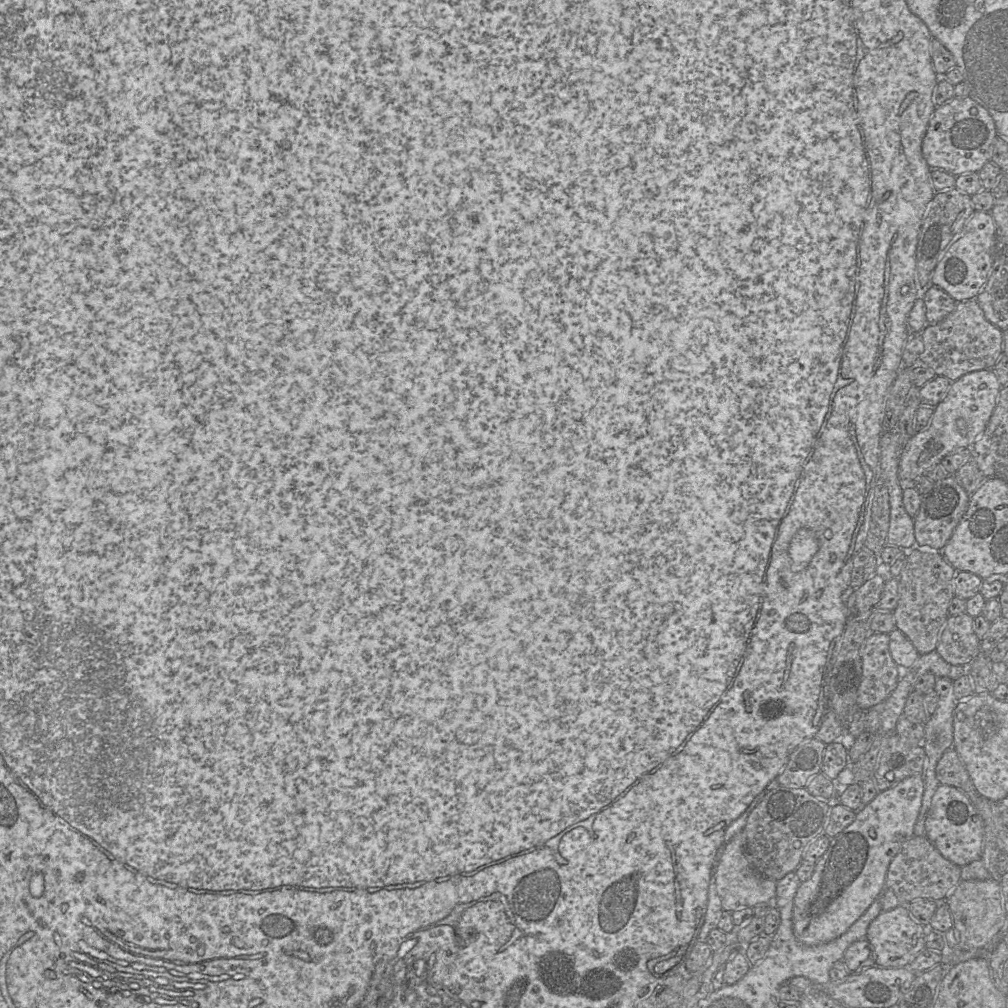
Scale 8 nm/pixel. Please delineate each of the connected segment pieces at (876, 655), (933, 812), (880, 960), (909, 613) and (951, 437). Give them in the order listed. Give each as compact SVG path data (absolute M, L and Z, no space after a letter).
M871 633L861 646L858 707L869 710L883 702L896 688L901 671L890 654L889 635Z
M940 784L925 819L925 836L946 859L963 867L981 858L985 826L979 811L965 793L956 787Z
M900 905L889 911L882 911L868 926L865 939L872 945L875 954L875 965L883 968L909 967L918 954L926 948L925 937L928 930L926 926L917 922L907 909L906 905Z
M913 550L907 557L899 576L899 600L892 611L895 618L896 629L902 632L914 645L920 655L935 651L941 631L950 616L948 608L954 594L954 577L957 570L951 566L942 553L930 554Z
M991 369L968 373L951 384L946 397L934 407L927 429L912 435L899 456L898 477L901 483L911 483L925 475L948 454L961 448L970 448L985 430L995 409L1001 384Z

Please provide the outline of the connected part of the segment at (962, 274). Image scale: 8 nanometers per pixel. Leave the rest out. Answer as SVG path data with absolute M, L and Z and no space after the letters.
M974 211L962 233L954 239L937 264L931 284L944 290L956 302L976 299L990 277L995 244L995 222L991 213Z

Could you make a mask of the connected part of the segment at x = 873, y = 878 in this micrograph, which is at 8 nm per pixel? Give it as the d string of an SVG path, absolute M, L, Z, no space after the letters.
M922 775L904 779L895 786L879 792L874 800L864 805L854 822L845 830L831 838L825 854L814 865L810 879L801 882L794 898L793 931L796 939L807 946L830 942L844 934L880 897L886 888L889 865L899 852L902 843L914 836L924 793Z

